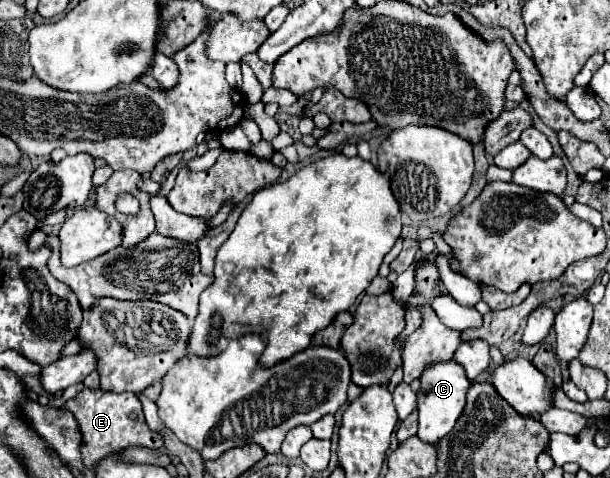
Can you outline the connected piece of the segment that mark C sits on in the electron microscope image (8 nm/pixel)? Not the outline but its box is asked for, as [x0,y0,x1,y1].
[416,360,470,444]

